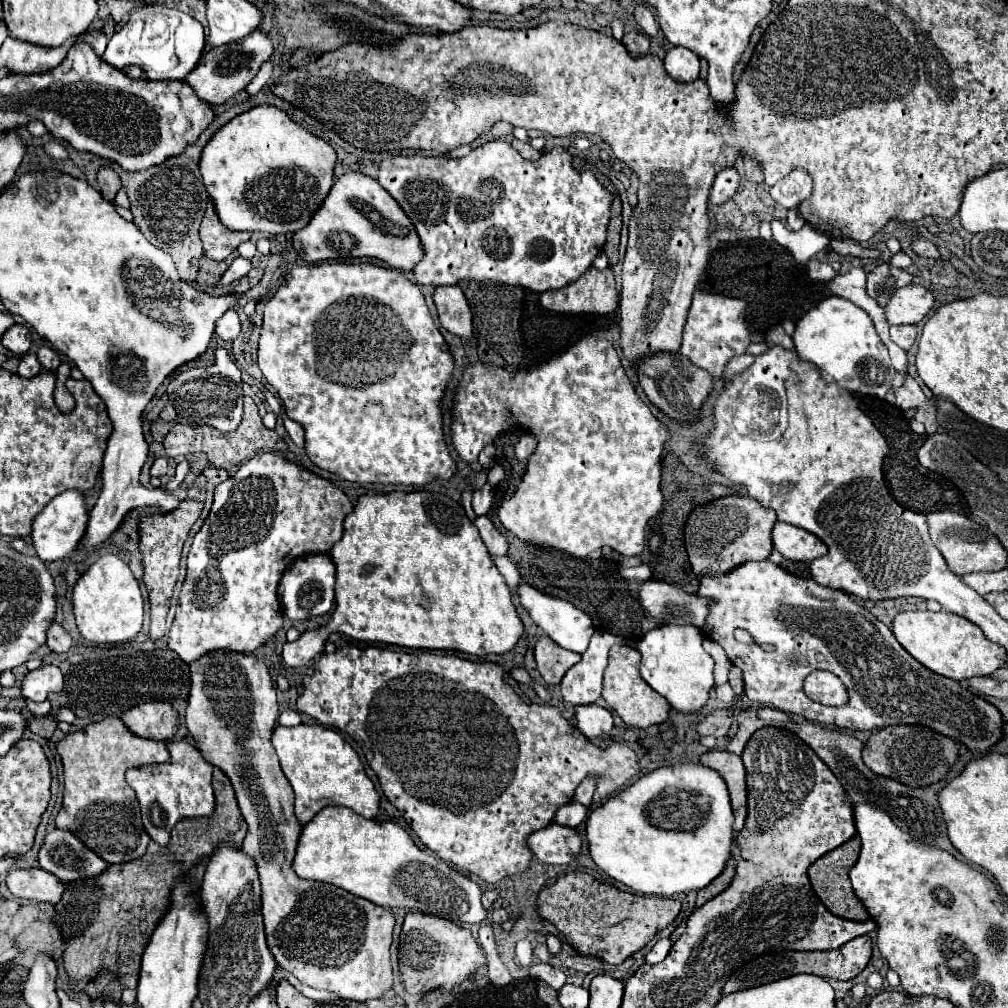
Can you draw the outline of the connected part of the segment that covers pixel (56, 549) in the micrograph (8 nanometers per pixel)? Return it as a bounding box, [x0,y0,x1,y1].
[31,490,89,564]

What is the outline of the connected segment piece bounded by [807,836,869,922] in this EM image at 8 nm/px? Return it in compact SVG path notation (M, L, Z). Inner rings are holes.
M859 836L851 838L845 846L839 846L837 850L825 854L823 858L819 858L819 862L815 862L807 874L809 874L809 880L811 880L811 886L817 894L817 898L827 906L829 912L833 912L835 916L841 916L845 920L859 920L859 922L865 922L869 920L869 914L867 910L863 908L863 904L857 900L853 888L851 888L851 882L849 882L849 870L855 866L857 858L859 858L859 850L861 850L861 842L859 842Z

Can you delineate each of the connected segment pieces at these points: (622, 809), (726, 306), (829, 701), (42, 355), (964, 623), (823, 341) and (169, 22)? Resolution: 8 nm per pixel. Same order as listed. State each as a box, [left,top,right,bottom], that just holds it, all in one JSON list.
[[587,764,735,896],[681,290,751,376],[803,670,849,706],[37,346,61,372],[893,612,1007,682],[793,296,895,398],[103,4,203,80]]

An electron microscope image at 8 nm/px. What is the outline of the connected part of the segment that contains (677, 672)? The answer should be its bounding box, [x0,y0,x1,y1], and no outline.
[637,626,713,714]

